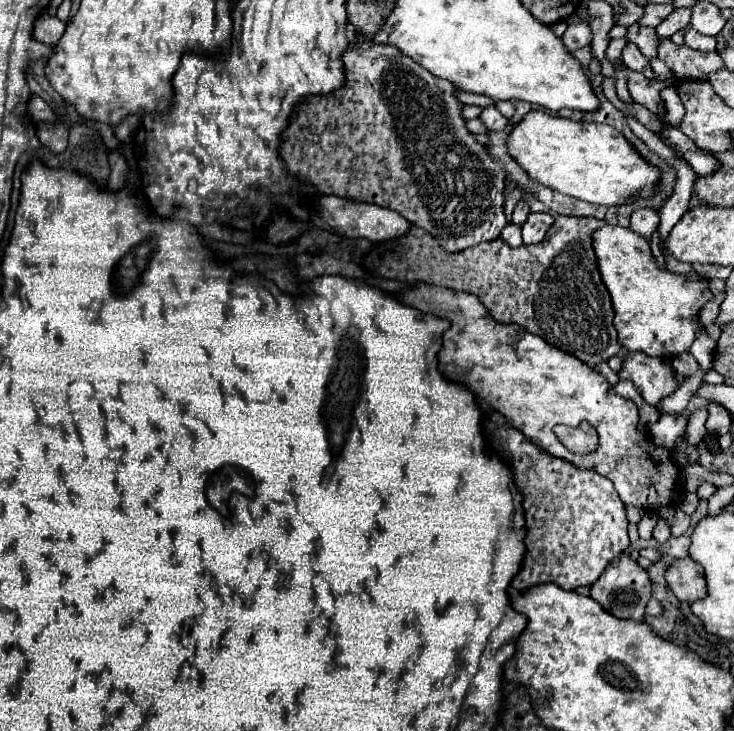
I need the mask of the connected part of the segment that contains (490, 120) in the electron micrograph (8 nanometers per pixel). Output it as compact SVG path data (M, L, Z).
M486 106L478 118L482 120L482 124L484 124L488 130L504 130L506 124L508 124L508 120L506 120L494 106Z

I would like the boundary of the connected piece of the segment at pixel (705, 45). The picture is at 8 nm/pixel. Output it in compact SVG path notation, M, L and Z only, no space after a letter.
M688 28L686 30L686 46L692 50L700 50L700 52L714 52L716 50L716 38L702 36L694 28Z

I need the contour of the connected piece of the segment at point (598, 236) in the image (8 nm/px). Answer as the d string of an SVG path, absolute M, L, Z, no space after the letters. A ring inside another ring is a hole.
M604 226L592 234L592 248L598 260L598 272L606 284L614 306L614 328L618 342L630 350L642 350L650 356L672 358L690 350L696 338L698 310L712 298L708 280L686 280L684 276L660 270L650 254L650 242L630 228Z

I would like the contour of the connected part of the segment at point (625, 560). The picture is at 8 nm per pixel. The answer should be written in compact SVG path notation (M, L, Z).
M622 554L622 558L614 560L604 574L592 584L590 588L590 596L610 614L614 614L616 618L624 618L624 620L636 620L642 622L644 620L644 608L650 600L650 578L648 572L644 568L638 566L638 562L634 562L630 556Z

